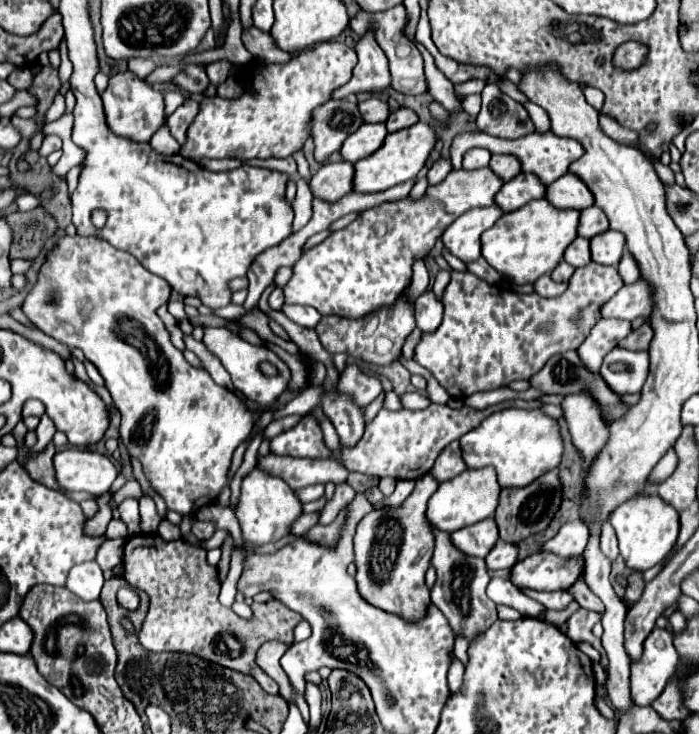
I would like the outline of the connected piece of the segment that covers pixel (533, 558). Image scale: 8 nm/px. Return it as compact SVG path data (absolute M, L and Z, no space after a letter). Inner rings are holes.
M534 553L518 561L510 569L510 581L518 589L534 591L562 591L568 589L582 571L582 559L562 559L554 553Z

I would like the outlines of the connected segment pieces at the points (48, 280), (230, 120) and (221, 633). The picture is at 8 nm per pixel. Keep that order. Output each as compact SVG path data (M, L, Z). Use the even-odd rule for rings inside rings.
M64 235L48 253L48 261L40 269L38 283L28 293L22 309L40 331L68 347L80 347L86 359L98 367L118 411L122 413L120 437L130 457L138 457L150 487L162 495L168 509L186 517L192 515L192 509L210 505L220 497L222 489L230 481L228 473L234 449L248 439L254 419L232 391L216 385L204 369L192 367L184 359L182 351L170 343L170 335L162 319L156 315L156 309L167 304L169 297L168 283L146 271L134 255L96 237L88 239L80 235ZM122 317L126 317L124 323L130 323L130 327L116 325ZM136 323L142 327L138 329Z
M326 41L314 45L314 49L306 49L292 57L288 65L256 65L250 73L250 79L256 87L256 95L244 93L240 99L220 99L220 97L208 97L200 103L200 113L196 121L190 125L187 131L187 140L179 151L185 159L200 162L203 158L208 159L240 159L250 161L254 157L268 159L268 157L288 157L296 149L304 145L308 139L308 123L312 109L326 103L330 99L332 89L342 87L350 81L352 69L356 65L356 51L346 47L338 41Z
M158 533L132 535L126 541L126 545L124 545L124 561L122 561L122 565L124 565L124 579L134 589L146 591L148 597L150 597L150 609L148 609L146 621L144 621L140 633L138 633L140 643L142 643L142 647L146 651L152 651L152 653L164 653L164 651L190 653L190 655L202 657L202 659L214 661L218 665L230 667L234 671L248 673L248 675L252 675L260 683L260 687L264 691L268 691L270 695L278 693L278 683L272 677L268 677L256 665L254 659L256 659L258 649L266 641L282 641L286 645L294 643L294 627L302 621L302 615L290 611L288 607L282 607L280 601L270 601L266 605L256 605L256 619L242 619L232 609L222 607L220 601L218 601L220 583L218 583L218 577L216 577L216 567L212 567L212 565L206 563L206 551L204 549L188 545L184 539L180 539L180 541L164 541ZM228 635L242 645L240 651L236 651L236 649L230 649L228 653L224 653L224 649L220 651L220 637L222 637L222 643L224 643L224 639Z

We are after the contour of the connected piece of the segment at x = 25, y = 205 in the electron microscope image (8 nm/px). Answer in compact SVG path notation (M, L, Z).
M26 193L26 195L22 195L22 197L18 199L18 209L20 209L20 211L32 211L32 209L36 209L38 205L40 205L40 199L34 197L34 195L30 195L30 193Z

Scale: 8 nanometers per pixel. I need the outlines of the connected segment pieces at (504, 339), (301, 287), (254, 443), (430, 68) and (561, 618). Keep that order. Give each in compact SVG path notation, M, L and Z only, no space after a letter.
M588 263L584 267L578 267L568 281L566 293L554 299L540 297L538 293L522 295L500 285L488 285L486 281L478 279L472 273L452 271L452 281L446 287L442 297L444 321L434 333L422 335L416 347L414 361L426 367L428 371L432 371L438 383L446 387L450 397L456 397L458 393L462 399L476 391L506 387L516 379L530 379L534 373L538 373L538 369L546 365L546 359L550 359L556 353L578 349L584 343L590 329L600 319L600 307L620 287L622 287L622 279L618 277L616 267L604 267L598 263Z
M460 169L450 171L450 175L434 185L428 187L424 197L412 199L404 197L400 201L388 201L382 205L376 205L372 209L360 211L358 217L344 227L342 231L336 231L328 235L320 245L308 249L294 265L294 275L284 287L284 303L292 305L310 305L320 315L342 315L346 319L362 319L362 315L370 315L370 311L378 311L382 307L392 307L396 299L408 289L412 283L412 263L416 259L426 261L436 241L442 237L446 227L464 211L474 207L488 207L494 203L494 195L500 191L504 183L498 175L492 173L492 169Z
M258 429L256 435L252 437L246 453L244 453L244 461L242 465L238 467L238 471L234 473L232 481L230 481L230 491L232 491L232 497L230 497L230 509L234 511L236 503L238 503L238 493L240 493L240 485L242 485L242 479L256 467L256 455L258 455L258 447L260 447L260 441L262 441L262 435L264 435L264 429Z
M416 41L416 47L420 49L420 53L422 53L422 57L424 57L424 71L426 71L426 79L428 79L428 85L430 85L430 87L428 87L428 93L430 93L438 103L442 103L448 113L452 113L452 115L462 113L464 109L462 109L460 99L454 95L452 83L436 69L432 55L430 55L418 41Z
M572 601L570 606L568 606L565 610L547 610L544 620L559 627L574 613L574 611L578 611L578 609L580 609L580 605L578 605L576 601Z

